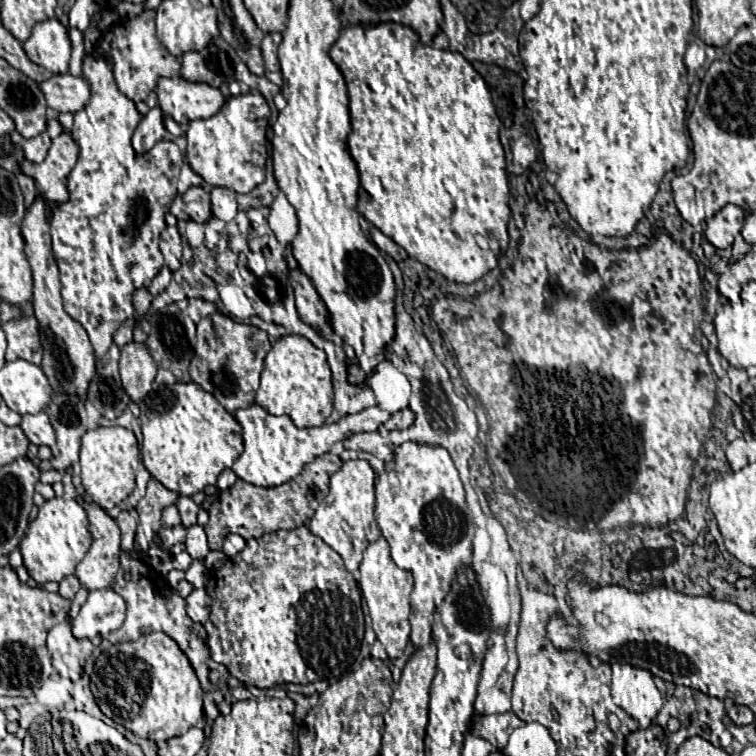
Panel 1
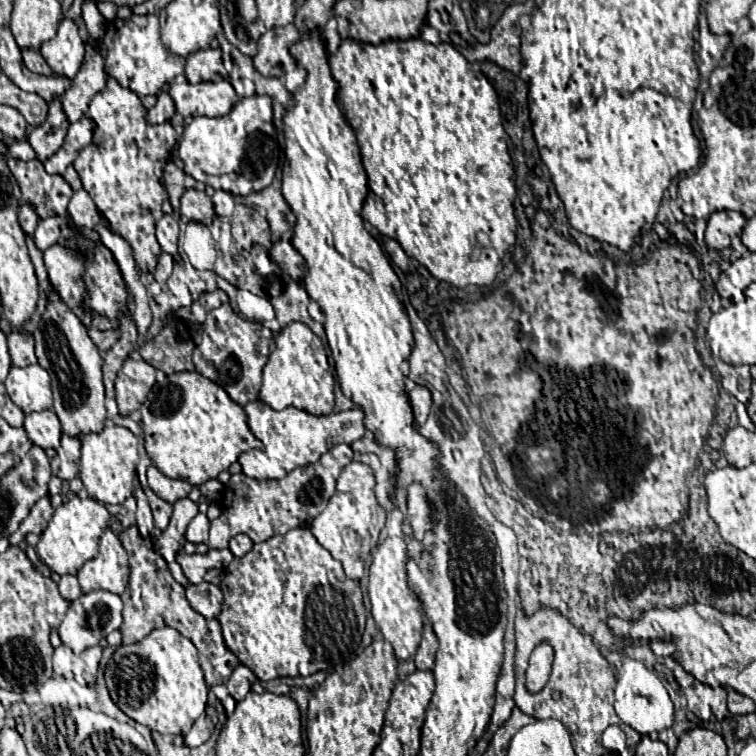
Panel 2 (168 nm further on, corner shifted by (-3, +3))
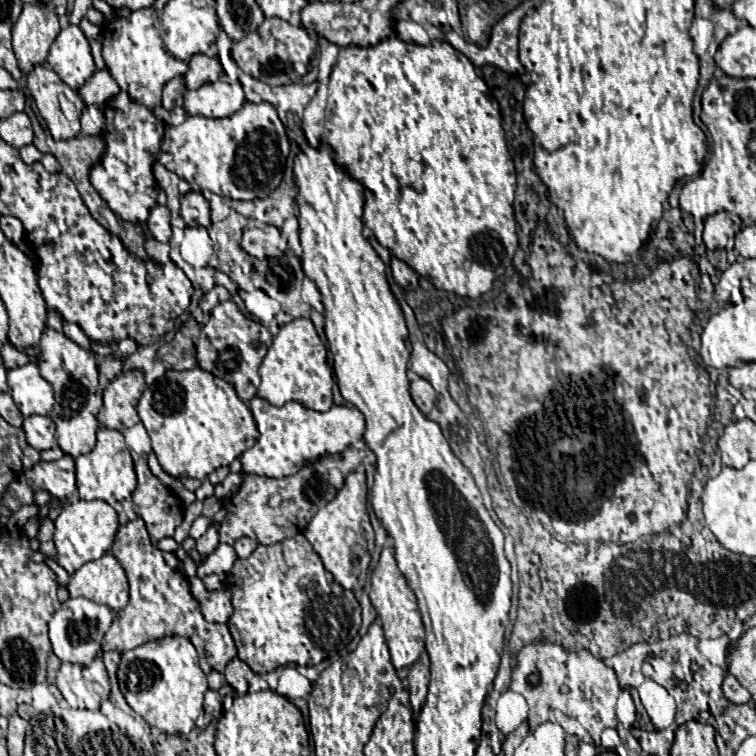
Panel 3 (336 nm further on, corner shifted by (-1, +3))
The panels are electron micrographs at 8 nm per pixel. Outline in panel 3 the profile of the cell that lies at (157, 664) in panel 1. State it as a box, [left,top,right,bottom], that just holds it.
[118,637,208,735]

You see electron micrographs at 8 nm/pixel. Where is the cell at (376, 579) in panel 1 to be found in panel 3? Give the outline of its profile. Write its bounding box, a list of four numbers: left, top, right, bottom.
[370,547,424,669]

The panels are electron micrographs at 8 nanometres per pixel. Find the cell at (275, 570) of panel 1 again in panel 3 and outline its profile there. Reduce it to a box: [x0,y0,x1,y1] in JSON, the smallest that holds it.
[226,533,360,675]

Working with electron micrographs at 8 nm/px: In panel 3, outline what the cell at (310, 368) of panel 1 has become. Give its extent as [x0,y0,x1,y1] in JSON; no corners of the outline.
[258,319,334,411]

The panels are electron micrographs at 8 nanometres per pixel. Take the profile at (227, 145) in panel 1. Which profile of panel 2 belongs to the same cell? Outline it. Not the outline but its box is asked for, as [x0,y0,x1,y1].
[178,95,278,195]

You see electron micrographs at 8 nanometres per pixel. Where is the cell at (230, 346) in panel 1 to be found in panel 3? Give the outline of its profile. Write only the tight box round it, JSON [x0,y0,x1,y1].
[196,301,273,403]

